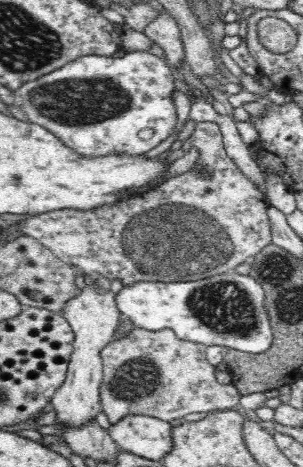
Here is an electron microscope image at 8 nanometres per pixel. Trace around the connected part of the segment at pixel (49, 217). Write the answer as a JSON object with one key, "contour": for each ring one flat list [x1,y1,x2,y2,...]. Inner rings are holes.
{"contour":[[198,122,188,139,198,150,198,158,190,170,148,189,148,192,132,196,130,200,118,204,112,202,112,206,100,206,90,212,66,208,32,215,21,222,22,234,38,240,78,272,106,276,108,280,120,278,124,285,136,280,176,282,210,278,246,264,271,243,270,221,266,214,268,200,228,157,216,123]]}

